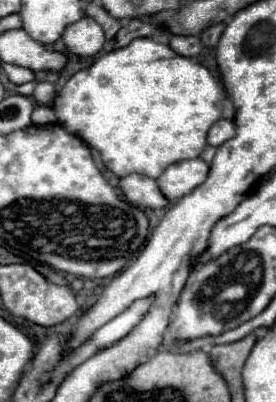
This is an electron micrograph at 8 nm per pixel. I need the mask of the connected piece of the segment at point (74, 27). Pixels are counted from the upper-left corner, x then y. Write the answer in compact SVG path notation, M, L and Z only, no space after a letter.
M83 16L79 22L73 22L63 32L65 46L77 56L95 56L105 42L103 28L89 16Z

